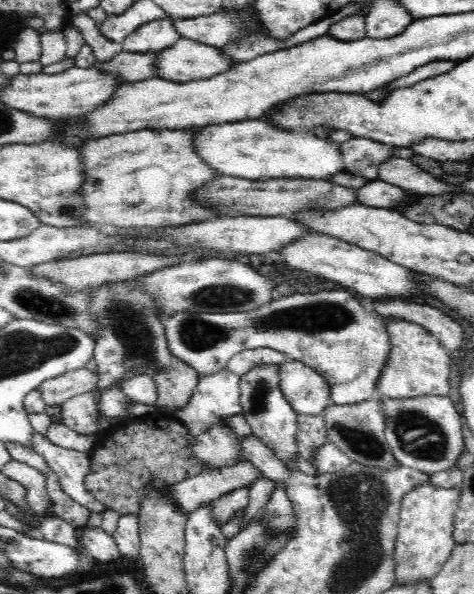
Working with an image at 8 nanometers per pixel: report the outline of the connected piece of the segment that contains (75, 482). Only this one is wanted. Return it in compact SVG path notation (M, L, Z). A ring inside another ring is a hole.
M34 432L31 443L34 452L43 456L46 463L57 473L61 488L67 495L76 503L85 505L102 516L107 506L89 493L83 482L89 474L91 454L57 446L37 432Z

